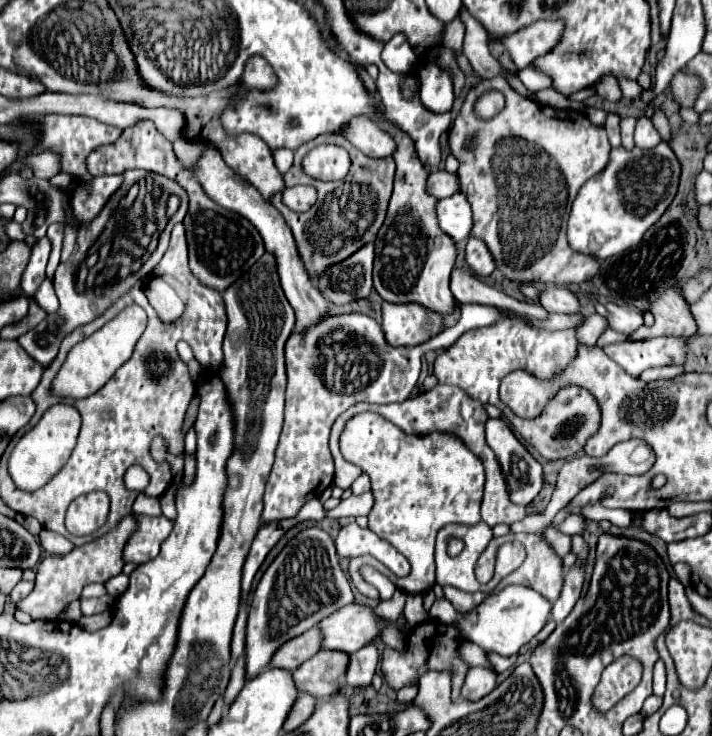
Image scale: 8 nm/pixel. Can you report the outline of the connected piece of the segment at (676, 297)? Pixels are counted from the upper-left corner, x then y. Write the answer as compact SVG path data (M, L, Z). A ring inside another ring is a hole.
M679 287L667 289L659 299L651 303L651 313L655 315L655 323L651 327L641 325L637 333L631 333L629 339L651 339L661 335L693 335L695 323L685 303Z

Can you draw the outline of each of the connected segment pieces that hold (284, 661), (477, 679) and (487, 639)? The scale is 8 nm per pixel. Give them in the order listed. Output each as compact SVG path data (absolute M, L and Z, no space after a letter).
M313 627L299 637L287 641L275 655L273 655L273 667L295 671L299 665L303 665L307 659L311 659L317 651L321 651L321 629Z
M471 667L467 673L467 679L461 689L461 697L469 701L477 701L485 697L491 689L495 689L495 677L497 673L485 667Z
M509 585L499 593L489 595L473 613L457 615L453 605L447 599L435 599L435 603L429 609L429 617L441 623L459 623L463 633L469 637L469 641L477 643L481 649L489 653L497 653L503 657L515 655L523 645L527 645L547 623L551 611L551 603L543 599L533 589L527 589L523 585Z

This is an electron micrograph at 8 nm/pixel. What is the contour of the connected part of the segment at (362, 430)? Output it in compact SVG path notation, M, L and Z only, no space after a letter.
M359 413L351 417L343 427L339 449L347 461L355 463L371 477L375 505L369 513L369 529L389 541L411 563L411 573L407 577L397 577L369 555L355 557L349 563L353 585L363 595L377 597L375 587L367 585L361 577L361 567L371 565L391 577L391 581L407 593L429 591L435 585L433 553L439 529L447 523L477 525L477 521L481 521L479 507L485 485L481 461L465 449L465 443L461 443L461 439L453 433L411 435L377 413Z

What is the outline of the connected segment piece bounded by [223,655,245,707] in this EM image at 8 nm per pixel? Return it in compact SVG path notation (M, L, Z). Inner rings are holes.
M241 655L241 657L237 659L237 665L233 667L231 681L229 681L229 685L227 685L227 689L225 689L225 695L223 695L225 707L229 707L229 705L235 701L235 697L237 697L237 693L243 689L243 685L245 685L245 657Z

